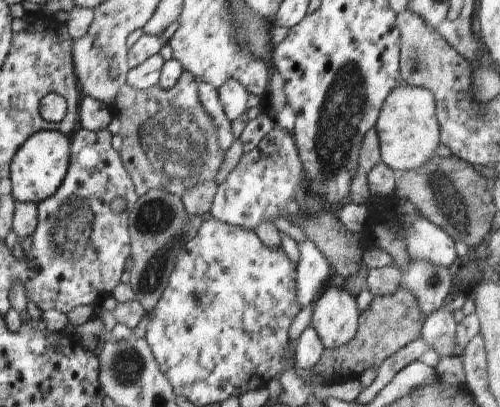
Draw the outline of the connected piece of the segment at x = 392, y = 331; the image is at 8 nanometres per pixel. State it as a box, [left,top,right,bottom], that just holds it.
[306,286,425,384]

